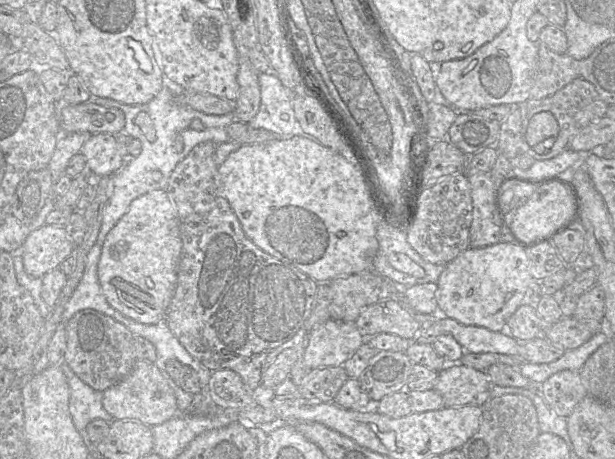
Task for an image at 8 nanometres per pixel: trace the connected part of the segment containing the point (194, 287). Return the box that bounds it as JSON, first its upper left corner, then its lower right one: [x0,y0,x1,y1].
[165,141,318,391]

